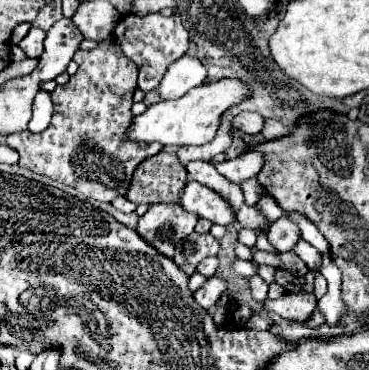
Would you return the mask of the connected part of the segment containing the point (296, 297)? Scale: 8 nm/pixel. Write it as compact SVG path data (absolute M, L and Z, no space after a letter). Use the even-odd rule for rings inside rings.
M306 291L284 293L278 299L266 299L262 303L262 309L270 311L270 313L276 313L284 319L306 321L316 309L316 297L312 293L306 293Z

